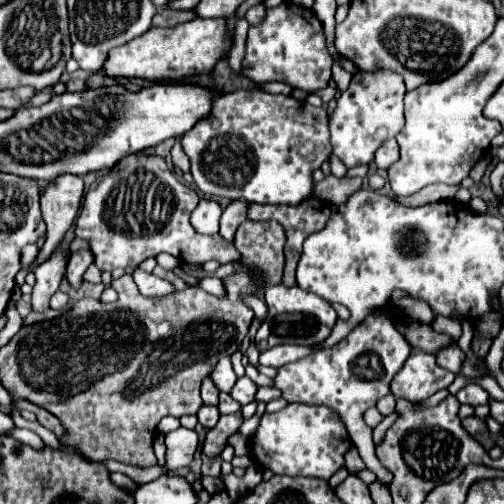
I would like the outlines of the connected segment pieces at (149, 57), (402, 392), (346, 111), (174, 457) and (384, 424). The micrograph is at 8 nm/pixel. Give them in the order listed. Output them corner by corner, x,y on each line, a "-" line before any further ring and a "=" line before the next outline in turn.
196,18
192,22
178,24
174,28
156,28
152,26
144,36
130,40
124,46
112,48
108,60
104,62
104,76
106,78
142,78
150,82
178,82
190,76
198,76
210,72
214,64
226,58
230,50
228,36
226,36
226,20
224,18
=
414,350
404,362
402,370
394,376
390,390
396,398
406,398
410,402
420,402
430,398
442,388
448,388
456,374
440,368
434,354
=
358,70
352,76
350,86
340,94
338,106
330,118
332,154
336,154
348,168
370,164
376,148
404,128
404,92
406,86
398,72
=
176,428
166,434
166,466
176,470
192,462
194,452
198,450
198,434
194,428
=
397,412
385,416
384,419
373,430
373,442
375,447
384,440
386,430
396,421

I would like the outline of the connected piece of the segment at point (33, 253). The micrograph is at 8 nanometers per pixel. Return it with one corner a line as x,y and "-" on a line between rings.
34,244
24,246
24,248
22,248
22,254
20,254
20,264
22,264
22,268
30,266
30,264
36,260
36,256
38,256
38,248
36,248

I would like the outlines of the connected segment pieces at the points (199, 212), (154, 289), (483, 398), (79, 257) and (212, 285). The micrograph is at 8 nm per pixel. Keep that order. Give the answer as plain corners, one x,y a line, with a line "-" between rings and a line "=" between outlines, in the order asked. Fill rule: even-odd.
202,198
192,212
192,226
200,234
216,234
218,232
218,220
220,220
222,206
216,198
=
136,270
134,272
134,282
140,290
142,296
146,298
160,298
160,296
170,296
176,292
176,286
164,278
158,278
154,274
148,274
148,272
142,272
142,270
=
468,384
458,392
458,400
462,404
470,404
470,406
478,406
478,404
488,404
490,402
490,394
478,386
478,384
=
80,250
80,252
70,256
68,268
66,268
66,280
74,290
78,290
82,286
82,282
84,282
82,276
90,264
92,264
92,252
90,250
-
84,254
88,254
88,256
84,256
=
204,276
200,280
200,288
204,288
208,294
214,294
216,298
220,298
220,294
224,294
224,282
216,276

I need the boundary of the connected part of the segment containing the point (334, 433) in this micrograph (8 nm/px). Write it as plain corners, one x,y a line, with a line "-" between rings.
324,406
308,408
284,408
274,414
264,412
260,426
252,438
252,458
262,468
270,468
274,474
290,476
316,476
328,480
340,466
344,466
344,454
352,446
352,440
336,416
336,412

